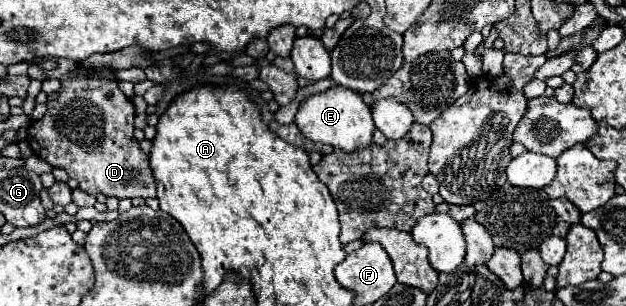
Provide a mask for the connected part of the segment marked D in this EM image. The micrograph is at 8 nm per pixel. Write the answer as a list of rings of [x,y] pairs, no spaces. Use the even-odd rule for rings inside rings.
[[[101,72],[95,78],[67,78],[63,90],[59,92],[59,100],[47,102],[47,112],[41,120],[33,122],[27,128],[27,142],[31,150],[49,162],[55,168],[63,168],[69,178],[79,182],[79,188],[91,196],[105,194],[115,198],[155,198],[155,180],[149,168],[149,156],[141,150],[139,142],[133,138],[133,120],[135,108],[133,102],[119,90],[117,80],[111,78],[109,72]]]

